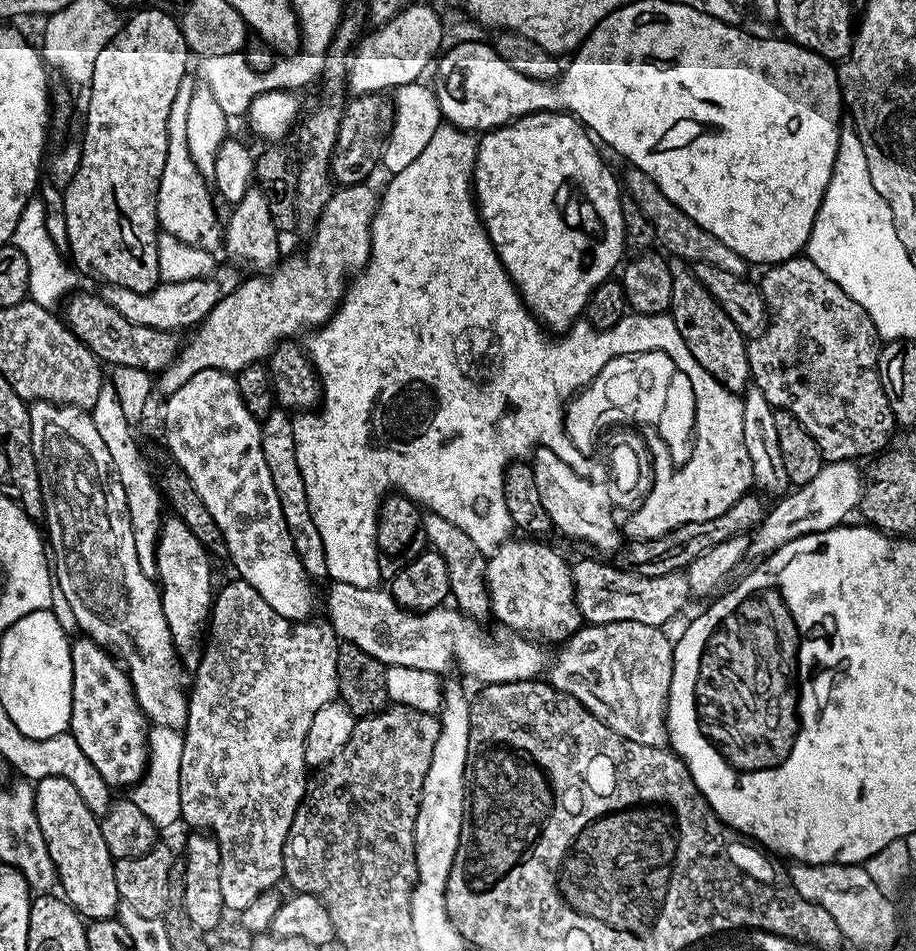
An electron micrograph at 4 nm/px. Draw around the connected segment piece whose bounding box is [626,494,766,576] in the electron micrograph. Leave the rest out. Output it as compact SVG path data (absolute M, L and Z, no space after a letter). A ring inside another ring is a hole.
M749 494L738 498L730 510L718 514L718 518L706 518L706 522L686 522L686 526L678 526L666 534L653 540L633 539L627 545L629 565L642 576L661 576L671 572L684 572L694 562L694 558L702 558L706 550L714 550L718 542L726 542L726 538L743 536L758 527L766 515L766 504L759 495ZM632 563L632 564L631 564Z

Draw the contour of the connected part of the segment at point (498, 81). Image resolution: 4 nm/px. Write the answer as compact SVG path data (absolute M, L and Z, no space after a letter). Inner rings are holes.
M464 40L446 52L434 64L434 89L443 119L455 128L461 128L463 132L483 134L510 124L519 116L529 116L531 112L541 111L541 81L518 74L514 66L510 66L496 53L491 43Z

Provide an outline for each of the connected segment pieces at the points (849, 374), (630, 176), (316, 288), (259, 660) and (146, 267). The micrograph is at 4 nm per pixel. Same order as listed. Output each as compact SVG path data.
M807 255L791 256L781 264L771 265L765 272L768 273L758 280L758 287L768 307L768 324L764 327L764 333L761 336L753 336L747 341L748 361L752 371L751 383L758 390L762 390L762 394L766 394L766 402L770 402L773 408L781 408L794 414L794 418L798 418L798 422L802 422L802 426L806 426L806 430L810 430L810 438L814 438L814 442L818 442L818 450L824 455L825 461L850 460L856 462L859 461L859 456L868 456L871 452L883 453L889 447L889 445L887 446L888 439L891 438L892 431L897 431L898 425L890 410L886 390L882 390L878 367L882 344L876 335L876 327L870 314L866 314L866 310L862 310L862 306L858 306L858 302L854 302L854 298L850 298L850 294L846 294L846 290L842 290L842 286L838 286L838 282L826 278L826 274L822 274L822 270L818 270L818 266L814 266L814 262L809 260Z
M631 166L625 167L625 169L624 176L622 172L623 191L631 200L638 202L642 214L646 214L646 218L650 218L650 226L654 226L659 247L664 247L665 253L673 252L676 260L687 260L692 266L718 266L718 270L726 270L726 274L742 277L749 275L750 265L742 258L742 254L734 254L734 250L730 250L730 246L722 243L722 238L714 238L714 234L710 234L710 230L702 230L702 226L698 226L698 222L694 222L694 218L686 218L686 214L682 214L682 210L678 210L678 206L674 206L674 202L670 202L670 198L666 198L666 194L662 194L662 190L658 190L658 186L654 182L654 178L650 178L650 174Z
M370 185L337 187L310 234L312 241L304 254L287 255L269 276L245 277L230 295L217 302L193 336L183 341L176 359L159 373L155 391L164 398L173 396L194 374L211 368L241 372L246 366L267 361L281 342L297 337L301 329L315 330L325 324L340 307L350 281L363 272L370 258L372 219L378 207L378 192Z
M243 582L219 585L210 609L210 623L206 628L206 643L200 654L200 665L194 670L196 681L190 684L188 692L188 721L182 730L184 745L182 746L182 770L180 771L180 820L188 823L192 830L203 830L211 834L218 842L218 850L222 854L222 902L225 909L233 913L243 912L254 898L264 892L273 891L276 883L281 883L284 875L284 843L290 834L290 826L294 822L294 814L304 797L305 787L310 779L310 769L306 762L306 730L310 730L310 722L314 722L314 714L322 710L330 701L337 699L336 679L338 678L339 643L336 631L331 623L315 624L315 619L287 620L274 610L254 586Z
M142 8L133 11L129 15L133 16L123 21L118 35L102 46L94 62L90 104L82 116L84 140L80 144L81 161L73 180L63 189L66 232L69 235L66 252L75 271L81 277L89 276L105 285L125 287L140 293L149 292L161 283L156 245L156 195L162 170L166 166L170 106L174 106L178 86L182 86L189 75L190 59L181 21L160 8Z

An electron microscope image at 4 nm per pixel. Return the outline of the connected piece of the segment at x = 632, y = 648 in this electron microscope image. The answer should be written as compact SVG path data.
M610 622L609 624L588 624L587 626L581 626L573 636L569 636L567 640L559 645L560 653L553 660L551 657L550 663L546 668L546 679L557 693L564 692L563 695L565 697L573 696L578 698L578 702L582 702L582 706L586 706L586 710L590 710L590 714L594 714L594 718L598 718L606 726L610 726L610 730L622 734L622 738L630 738L630 742L638 742L646 746L665 747L668 744L666 713L668 711L670 678L672 677L672 650L674 644L671 639L668 641L668 636L664 631L663 627L646 626L646 622Z

